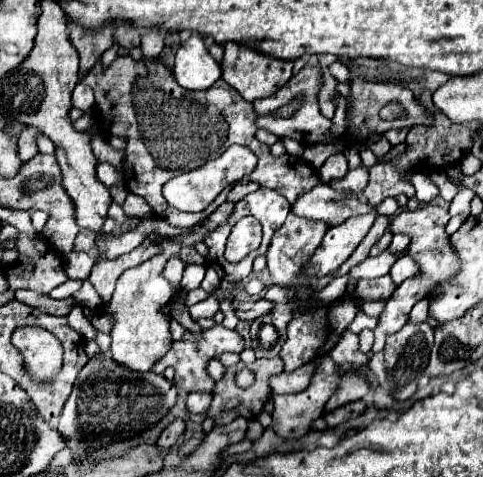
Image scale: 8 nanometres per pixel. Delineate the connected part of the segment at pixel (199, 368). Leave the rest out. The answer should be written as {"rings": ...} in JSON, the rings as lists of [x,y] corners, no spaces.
{"rings":[[[216,325],[212,329],[206,329],[202,335],[192,335],[192,333],[186,333],[186,337],[182,341],[174,341],[170,351],[160,357],[152,371],[162,375],[166,367],[174,367],[176,371],[176,377],[174,377],[174,383],[178,389],[182,391],[206,391],[206,393],[212,393],[215,388],[216,382],[209,376],[207,372],[208,361],[220,353],[226,353],[226,351],[232,351],[232,353],[240,353],[244,349],[244,339],[236,333],[236,331],[230,331],[222,325]]]}

